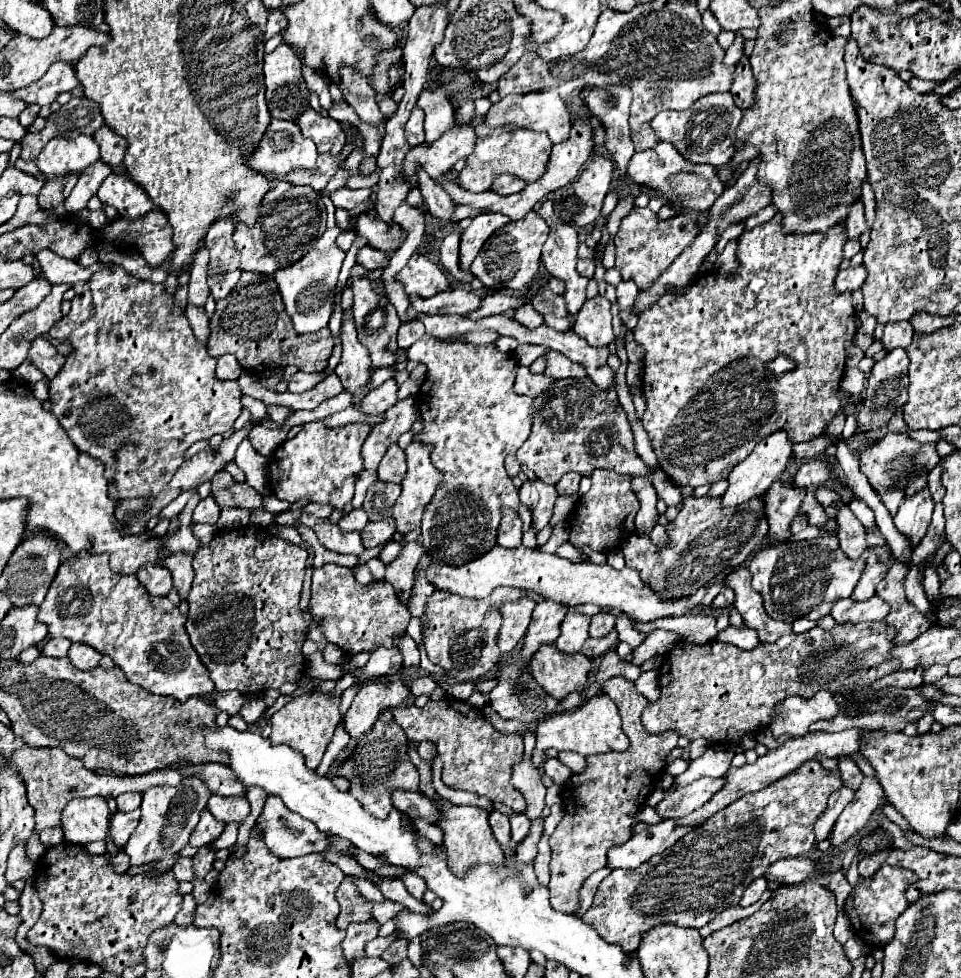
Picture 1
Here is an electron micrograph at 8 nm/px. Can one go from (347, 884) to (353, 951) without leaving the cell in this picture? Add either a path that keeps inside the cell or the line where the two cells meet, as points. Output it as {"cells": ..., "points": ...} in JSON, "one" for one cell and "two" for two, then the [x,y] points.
{"cells":"two","points":[[346,931],[349,927],[349,924],[372,921],[372,919],[374,919]]}

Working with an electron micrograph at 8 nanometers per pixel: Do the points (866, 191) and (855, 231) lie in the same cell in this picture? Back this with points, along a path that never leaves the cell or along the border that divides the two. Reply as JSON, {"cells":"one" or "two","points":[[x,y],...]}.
{"cells":"two","points":[[859,194],[861,195],[861,200],[864,204],[864,213],[868,227]]}

